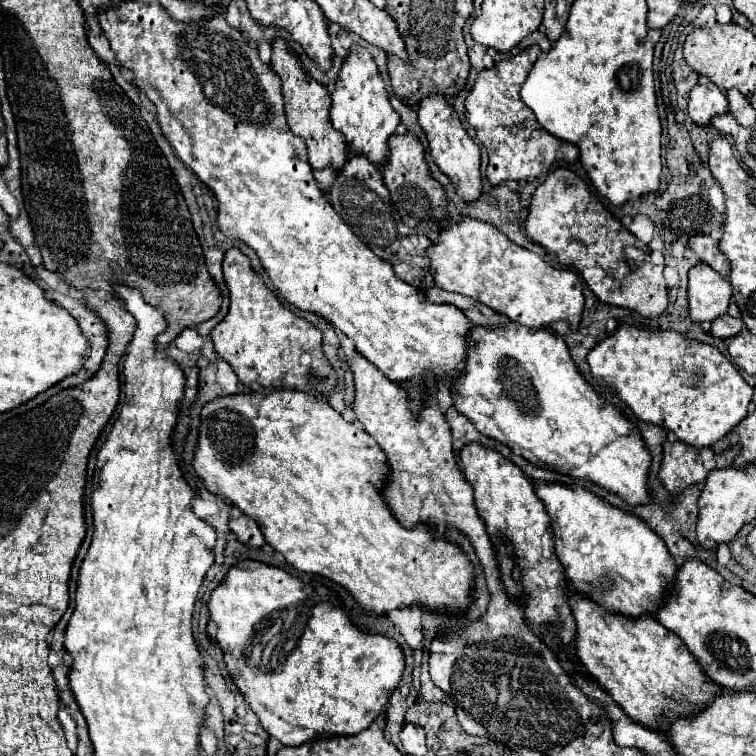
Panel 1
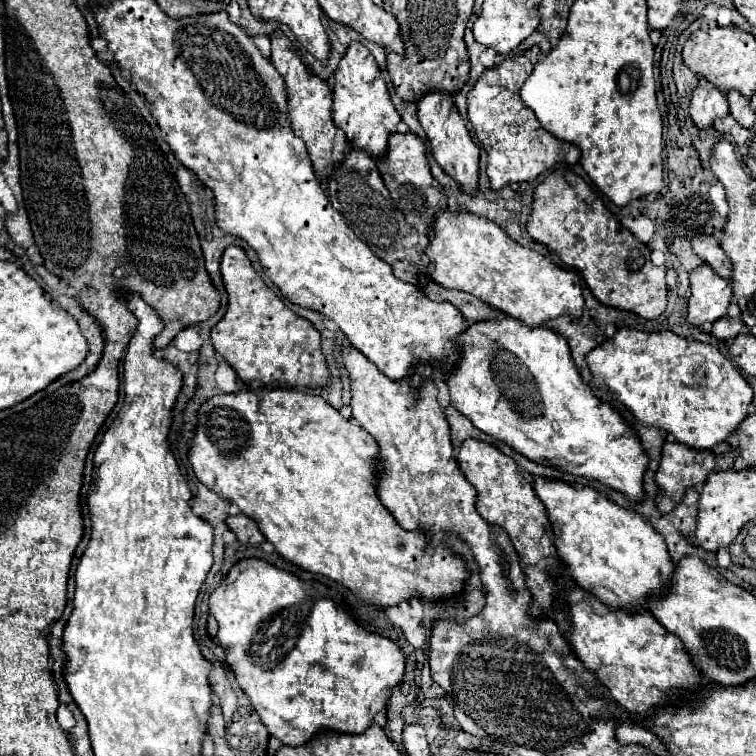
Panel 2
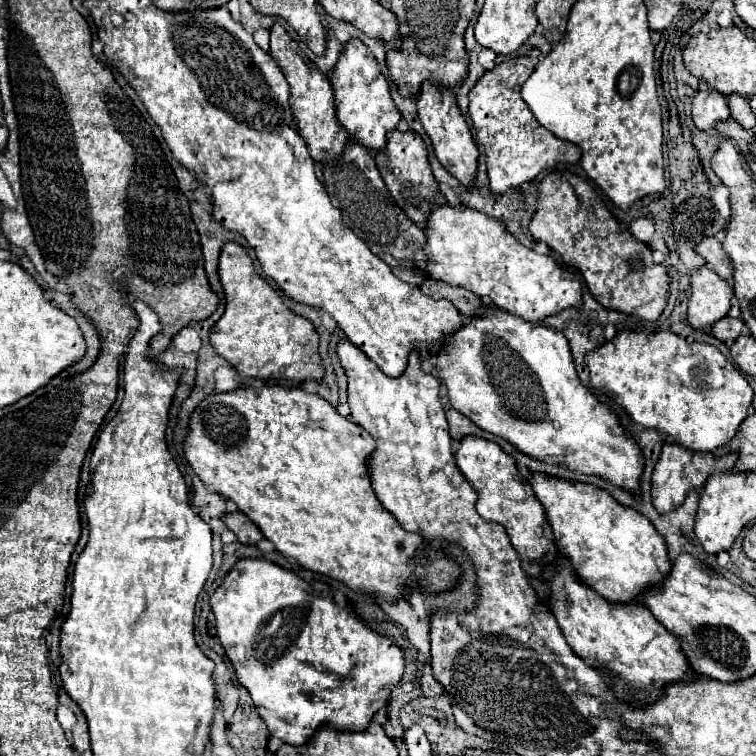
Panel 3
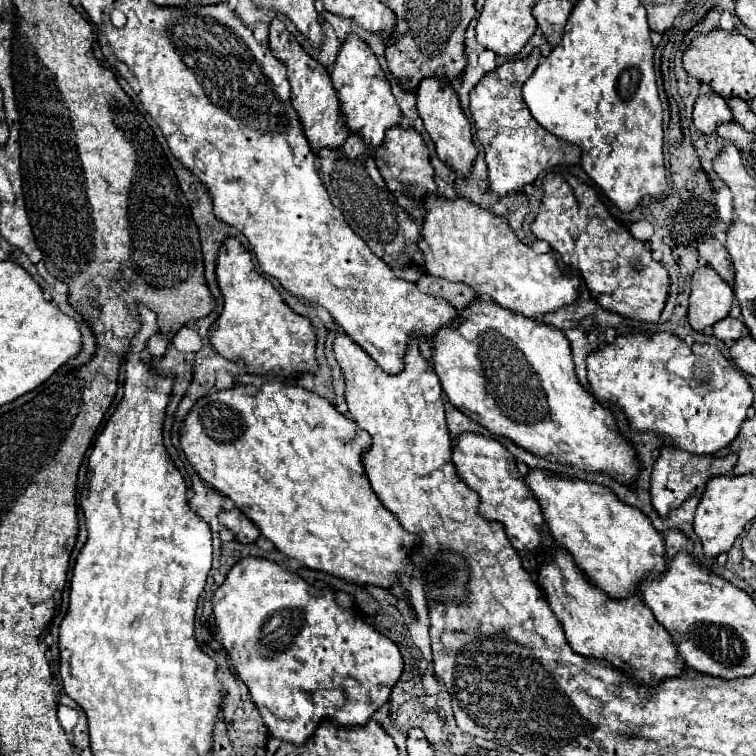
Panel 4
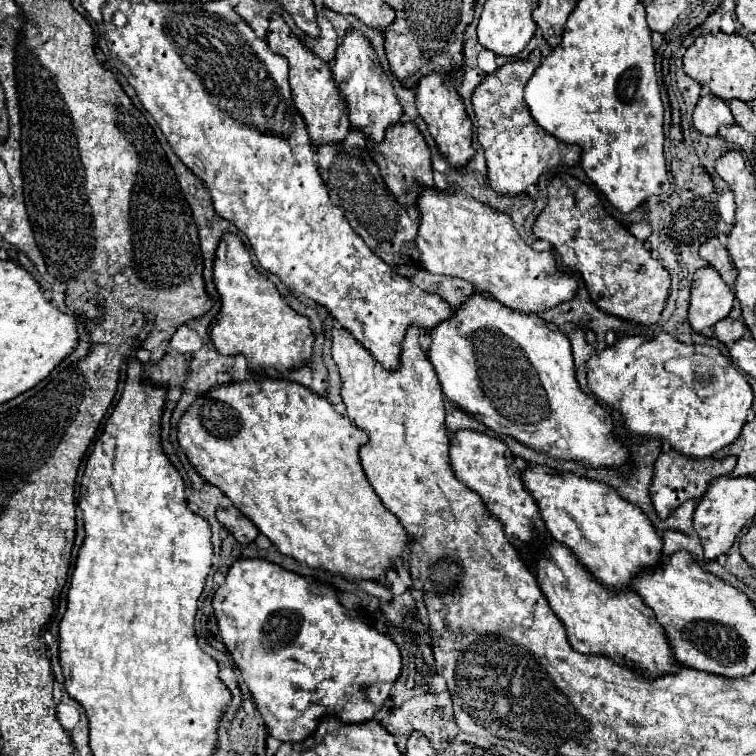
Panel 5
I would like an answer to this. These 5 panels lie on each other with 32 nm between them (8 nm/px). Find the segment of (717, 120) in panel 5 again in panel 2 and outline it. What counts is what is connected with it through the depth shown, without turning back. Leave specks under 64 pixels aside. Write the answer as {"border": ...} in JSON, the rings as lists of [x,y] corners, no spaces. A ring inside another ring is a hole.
{"border":[[[702,84],[692,90],[690,100],[690,118],[698,128],[712,128],[712,122],[716,118],[724,118],[728,114],[728,102],[726,94],[722,94],[716,86]]]}

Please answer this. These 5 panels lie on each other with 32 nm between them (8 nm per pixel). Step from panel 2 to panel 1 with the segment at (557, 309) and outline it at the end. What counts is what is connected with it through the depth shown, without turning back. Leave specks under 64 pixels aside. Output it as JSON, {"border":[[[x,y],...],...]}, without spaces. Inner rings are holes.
{"border":[[[462,218],[460,224],[450,222],[440,232],[440,242],[428,248],[430,256],[430,272],[436,280],[436,286],[446,292],[458,292],[464,296],[470,296],[484,306],[492,308],[498,314],[504,314],[508,320],[518,322],[526,328],[546,328],[552,322],[566,320],[572,330],[578,328],[580,314],[584,310],[584,296],[582,296],[582,284],[580,278],[572,270],[556,270],[550,264],[546,264],[538,254],[524,250],[510,242],[506,236],[498,232],[492,224],[480,222],[476,218]]]}

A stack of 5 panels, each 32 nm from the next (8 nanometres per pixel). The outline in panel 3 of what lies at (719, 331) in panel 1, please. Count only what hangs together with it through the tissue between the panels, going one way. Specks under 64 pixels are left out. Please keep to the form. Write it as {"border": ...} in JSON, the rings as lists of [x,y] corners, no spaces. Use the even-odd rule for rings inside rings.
{"border":[[[724,316],[722,320],[718,320],[714,326],[712,326],[712,334],[722,340],[722,342],[732,342],[736,340],[740,334],[744,332],[744,322],[740,318],[730,318],[730,316]]]}

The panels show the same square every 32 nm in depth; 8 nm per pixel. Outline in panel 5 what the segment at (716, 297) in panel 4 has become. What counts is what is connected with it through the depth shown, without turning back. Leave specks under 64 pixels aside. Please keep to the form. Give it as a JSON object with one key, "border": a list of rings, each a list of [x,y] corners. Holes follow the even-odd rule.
{"border":[[[706,266],[694,272],[688,312],[688,322],[694,332],[704,332],[704,328],[724,320],[730,314],[732,304],[734,294],[716,270]]]}

